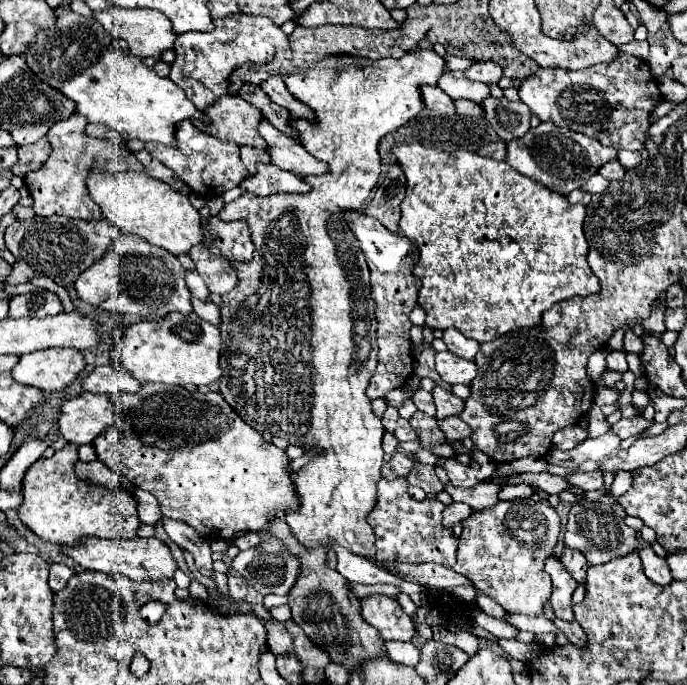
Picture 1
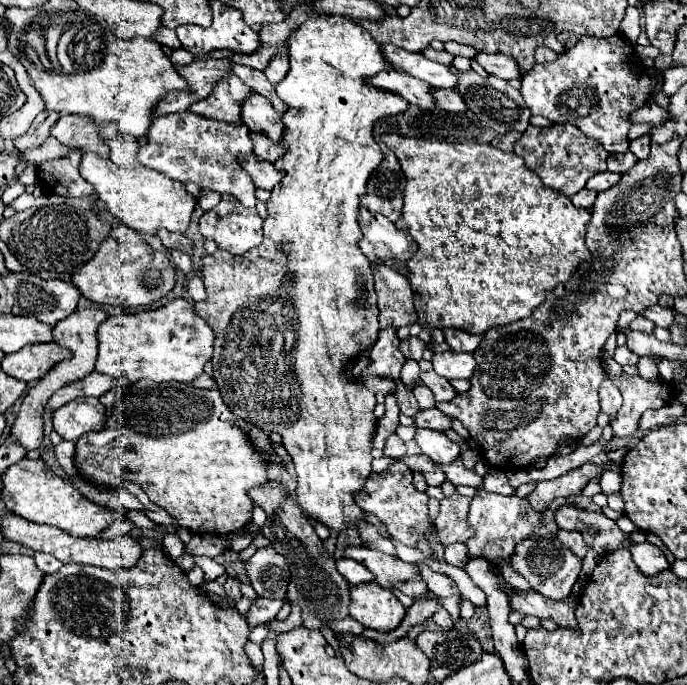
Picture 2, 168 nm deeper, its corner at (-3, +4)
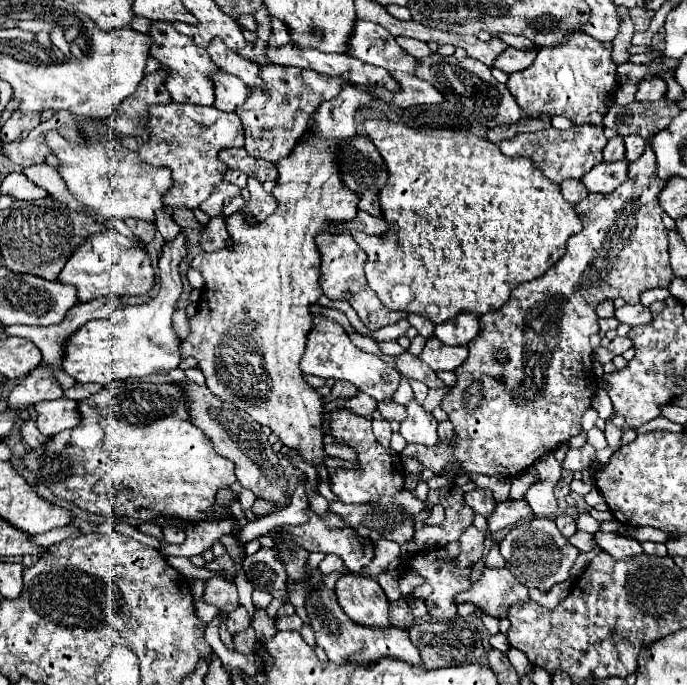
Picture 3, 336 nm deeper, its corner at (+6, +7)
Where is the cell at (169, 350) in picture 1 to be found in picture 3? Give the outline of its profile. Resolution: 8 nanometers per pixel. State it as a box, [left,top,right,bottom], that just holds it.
[62,231,188,383]

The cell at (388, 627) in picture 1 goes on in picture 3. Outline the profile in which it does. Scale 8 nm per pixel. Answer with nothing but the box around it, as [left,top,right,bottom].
[336,575,388,627]

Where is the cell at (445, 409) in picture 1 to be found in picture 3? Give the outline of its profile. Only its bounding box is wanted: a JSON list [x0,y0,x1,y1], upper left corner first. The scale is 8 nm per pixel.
[396,353,444,389]

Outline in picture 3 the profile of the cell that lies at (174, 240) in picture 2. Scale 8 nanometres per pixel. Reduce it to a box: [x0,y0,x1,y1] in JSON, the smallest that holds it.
[136,223,156,243]

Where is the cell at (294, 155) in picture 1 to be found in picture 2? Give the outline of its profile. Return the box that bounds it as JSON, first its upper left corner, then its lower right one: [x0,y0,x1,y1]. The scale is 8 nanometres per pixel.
[243,92,281,142]

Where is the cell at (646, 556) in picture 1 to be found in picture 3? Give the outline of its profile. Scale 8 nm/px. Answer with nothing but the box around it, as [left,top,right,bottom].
[594,531,642,559]

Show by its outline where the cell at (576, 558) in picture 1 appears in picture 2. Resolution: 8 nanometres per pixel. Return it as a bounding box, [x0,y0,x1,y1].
[557,530,587,558]

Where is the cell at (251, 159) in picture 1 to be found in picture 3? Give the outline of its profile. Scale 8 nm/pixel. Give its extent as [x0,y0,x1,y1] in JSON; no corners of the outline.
[236,65,346,163]

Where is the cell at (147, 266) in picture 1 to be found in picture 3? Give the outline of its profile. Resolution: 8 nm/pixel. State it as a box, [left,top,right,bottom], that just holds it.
[58,227,154,301]

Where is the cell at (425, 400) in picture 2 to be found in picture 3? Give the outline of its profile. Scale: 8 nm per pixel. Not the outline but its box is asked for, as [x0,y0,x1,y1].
[392,379,414,405]

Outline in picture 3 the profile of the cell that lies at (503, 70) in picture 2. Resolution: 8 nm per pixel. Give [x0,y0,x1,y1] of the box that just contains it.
[494,47,538,75]

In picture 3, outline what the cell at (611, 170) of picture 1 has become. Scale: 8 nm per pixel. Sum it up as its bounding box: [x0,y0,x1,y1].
[604,135,624,161]

